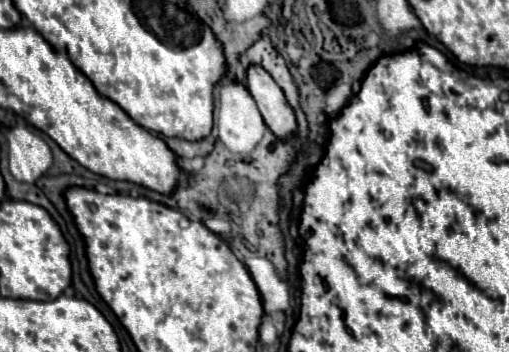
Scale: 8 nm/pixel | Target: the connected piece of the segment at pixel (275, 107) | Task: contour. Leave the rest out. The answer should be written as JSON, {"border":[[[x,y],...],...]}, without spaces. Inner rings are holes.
{"border":[[[253,65],[247,71],[247,79],[249,79],[249,93],[253,95],[265,125],[283,141],[291,139],[295,135],[297,129],[297,119],[295,119],[295,111],[291,109],[291,105],[285,99],[285,93],[281,91],[281,87],[273,81],[273,77]]]}

